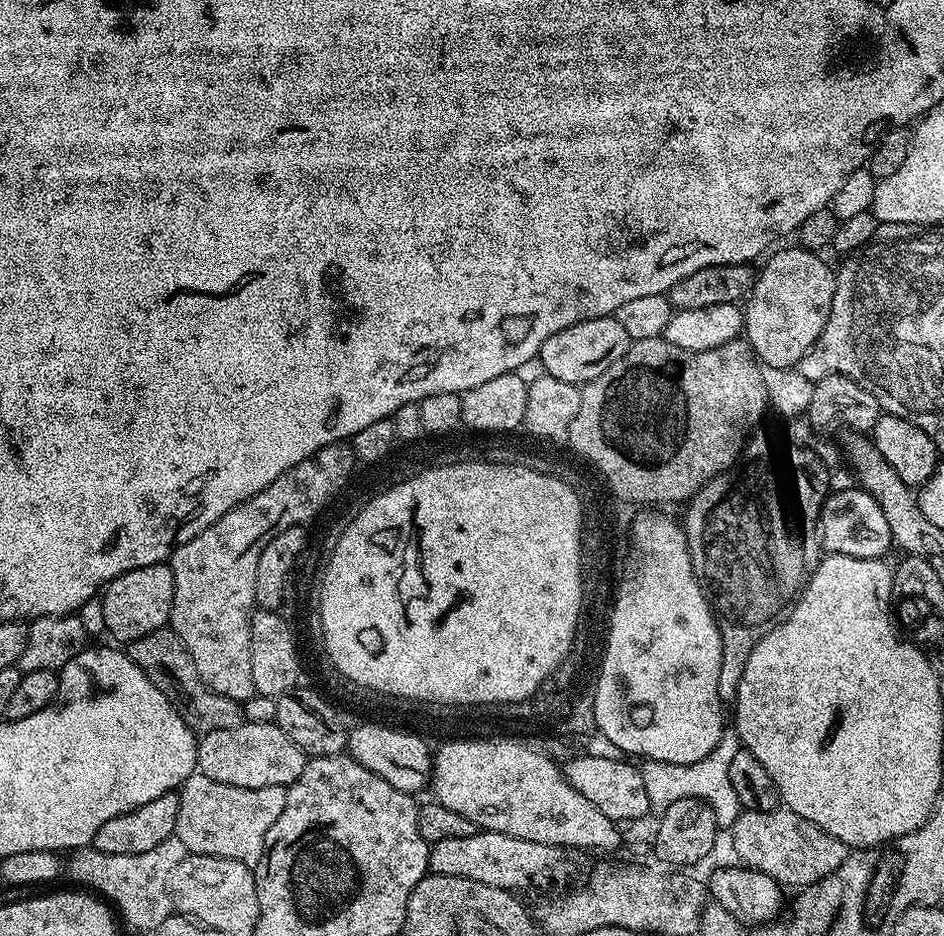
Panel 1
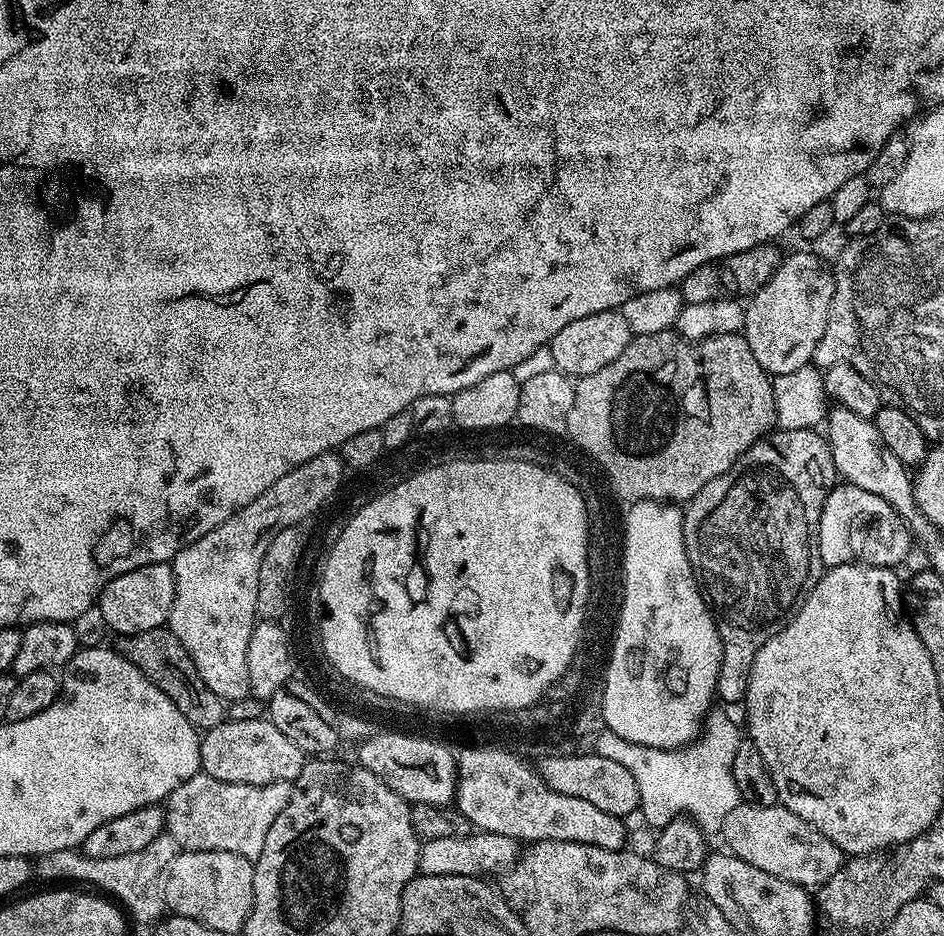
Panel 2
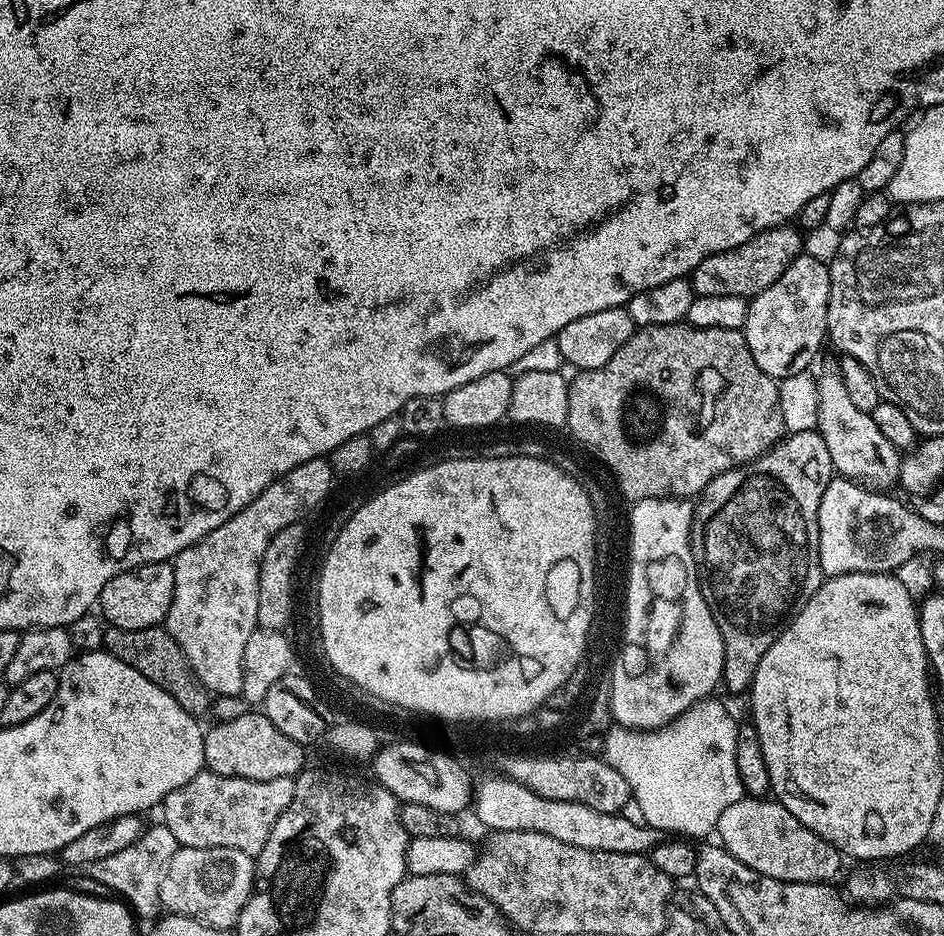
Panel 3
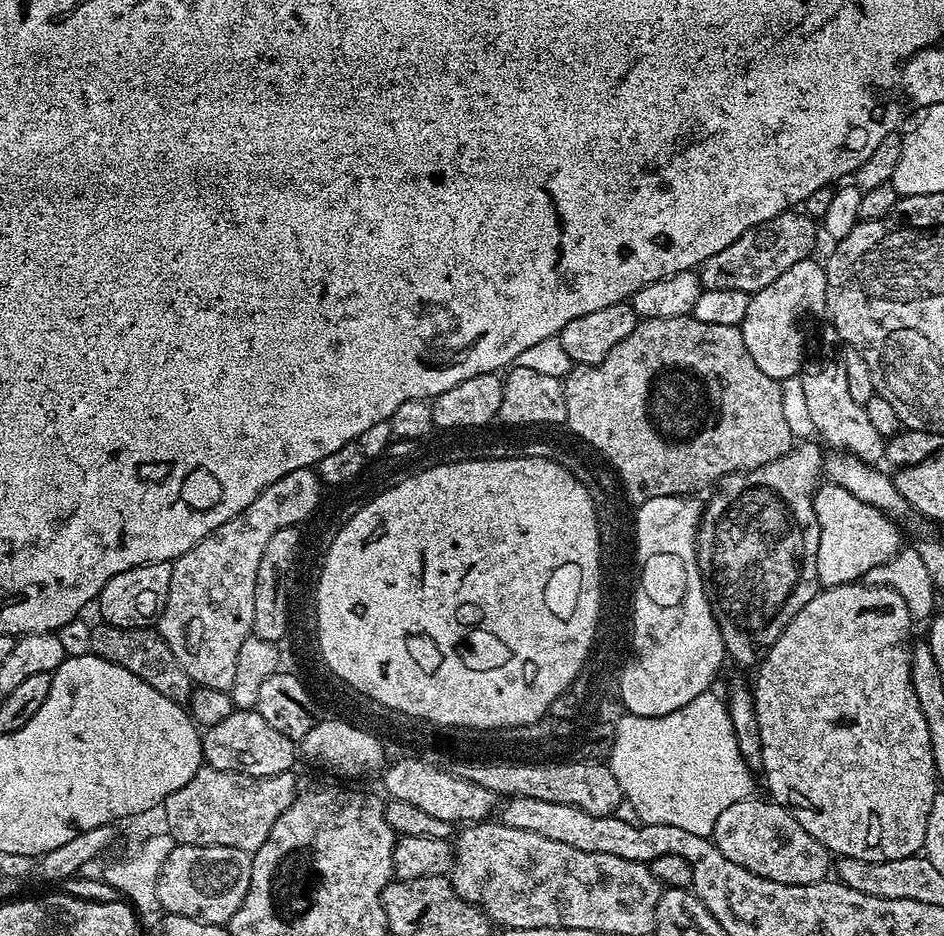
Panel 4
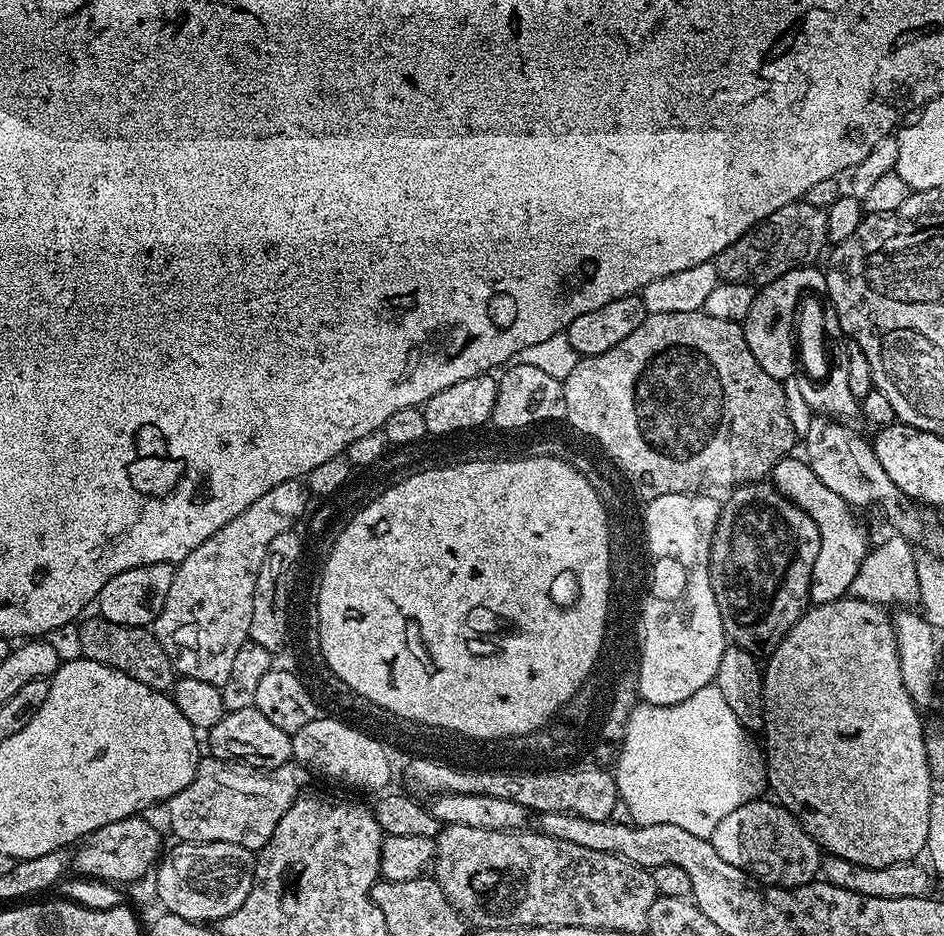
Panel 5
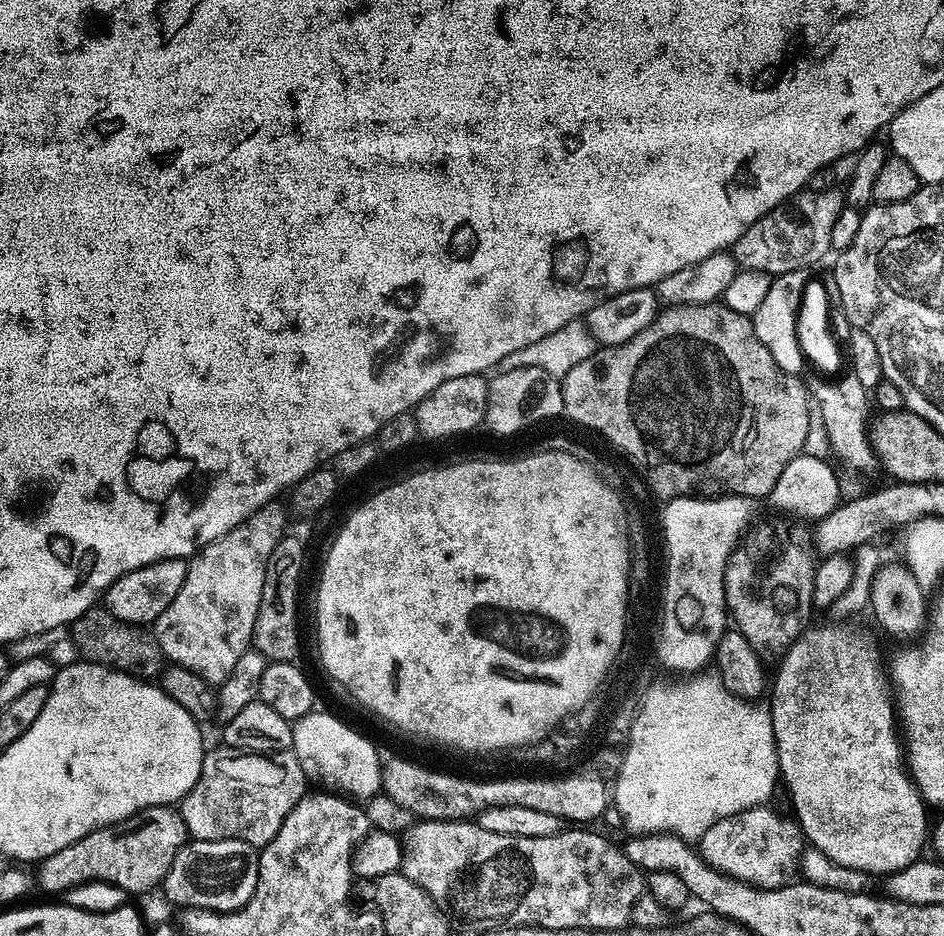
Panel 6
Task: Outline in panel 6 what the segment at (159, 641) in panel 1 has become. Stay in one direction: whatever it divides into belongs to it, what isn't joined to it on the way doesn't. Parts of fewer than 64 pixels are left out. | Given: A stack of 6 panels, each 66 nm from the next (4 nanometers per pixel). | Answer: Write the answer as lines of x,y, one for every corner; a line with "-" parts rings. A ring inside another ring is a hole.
103,606
92,607
70,627
77,653
89,664
101,664
149,682
155,681
166,667
164,654
151,631
145,630
139,624
127,624
114,618

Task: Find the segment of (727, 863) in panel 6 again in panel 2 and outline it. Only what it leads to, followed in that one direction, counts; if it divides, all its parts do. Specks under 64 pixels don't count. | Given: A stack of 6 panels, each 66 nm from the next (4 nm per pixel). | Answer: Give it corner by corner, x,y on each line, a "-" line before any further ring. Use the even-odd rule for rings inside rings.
741,802
724,819
724,830
722,839
725,840
727,851
732,855
742,858
742,862
750,862
750,866
758,866
758,870
766,870
766,874
774,874
774,878
782,878
786,882
794,882
799,888
809,890
819,889
820,885
826,883
844,865
846,854
826,834
822,834
810,822
798,818
790,809
777,802
770,806
754,806

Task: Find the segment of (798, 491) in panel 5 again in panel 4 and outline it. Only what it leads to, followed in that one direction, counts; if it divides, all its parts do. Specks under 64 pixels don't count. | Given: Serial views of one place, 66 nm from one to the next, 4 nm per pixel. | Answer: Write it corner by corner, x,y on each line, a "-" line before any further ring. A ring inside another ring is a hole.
821,483
813,495
812,505
820,527
816,542
816,579
824,588
855,584
872,568
882,566
900,552
901,525
882,514
882,510
858,502
858,498
842,490
842,486

